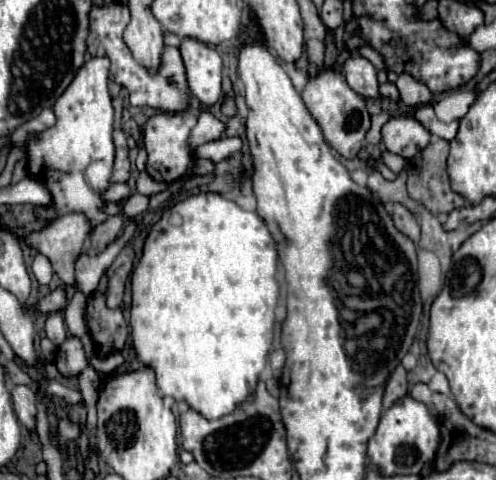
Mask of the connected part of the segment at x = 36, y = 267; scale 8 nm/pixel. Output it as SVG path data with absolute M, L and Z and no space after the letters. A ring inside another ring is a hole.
M37 253L37 255L35 255L31 269L33 269L33 275L37 277L37 281L39 281L39 283L43 283L43 285L47 285L47 283L51 281L51 277L53 277L51 263L49 263L49 259L47 259L47 257L43 257L41 253Z

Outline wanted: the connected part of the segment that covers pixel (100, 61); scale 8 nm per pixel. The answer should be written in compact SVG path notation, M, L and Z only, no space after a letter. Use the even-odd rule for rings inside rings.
M93 57L89 59L75 75L67 91L59 97L59 101L53 107L57 115L57 123L39 133L39 137L27 139L27 175L39 183L43 183L61 215L67 213L83 213L87 221L91 221L91 227L103 223L107 219L107 213L103 213L103 193L107 191L111 183L111 169L115 159L115 145L113 145L113 103L109 95L109 61L107 57Z

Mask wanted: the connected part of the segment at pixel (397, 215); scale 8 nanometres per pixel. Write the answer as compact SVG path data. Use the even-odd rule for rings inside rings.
M395 203L395 205L393 205L393 223L395 223L395 227L397 227L403 235L407 235L413 243L419 241L419 223L417 223L415 215L413 215L407 207L403 207L401 203Z

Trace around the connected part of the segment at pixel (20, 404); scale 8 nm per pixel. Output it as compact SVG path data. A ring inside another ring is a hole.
M19 385L11 389L15 413L29 431L35 431L35 415L37 415L37 403L35 403L35 393L27 385Z

